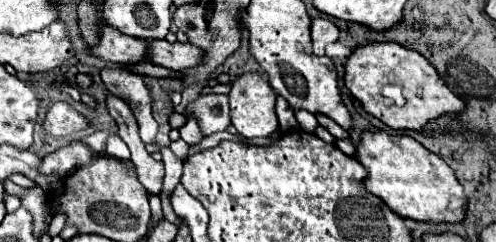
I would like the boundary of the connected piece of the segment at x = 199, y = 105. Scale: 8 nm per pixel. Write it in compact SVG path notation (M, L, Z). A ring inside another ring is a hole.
M219 93L201 95L195 99L195 103L191 103L189 113L197 117L201 131L205 135L211 135L215 131L225 131L225 127L229 125L227 95L219 95Z

